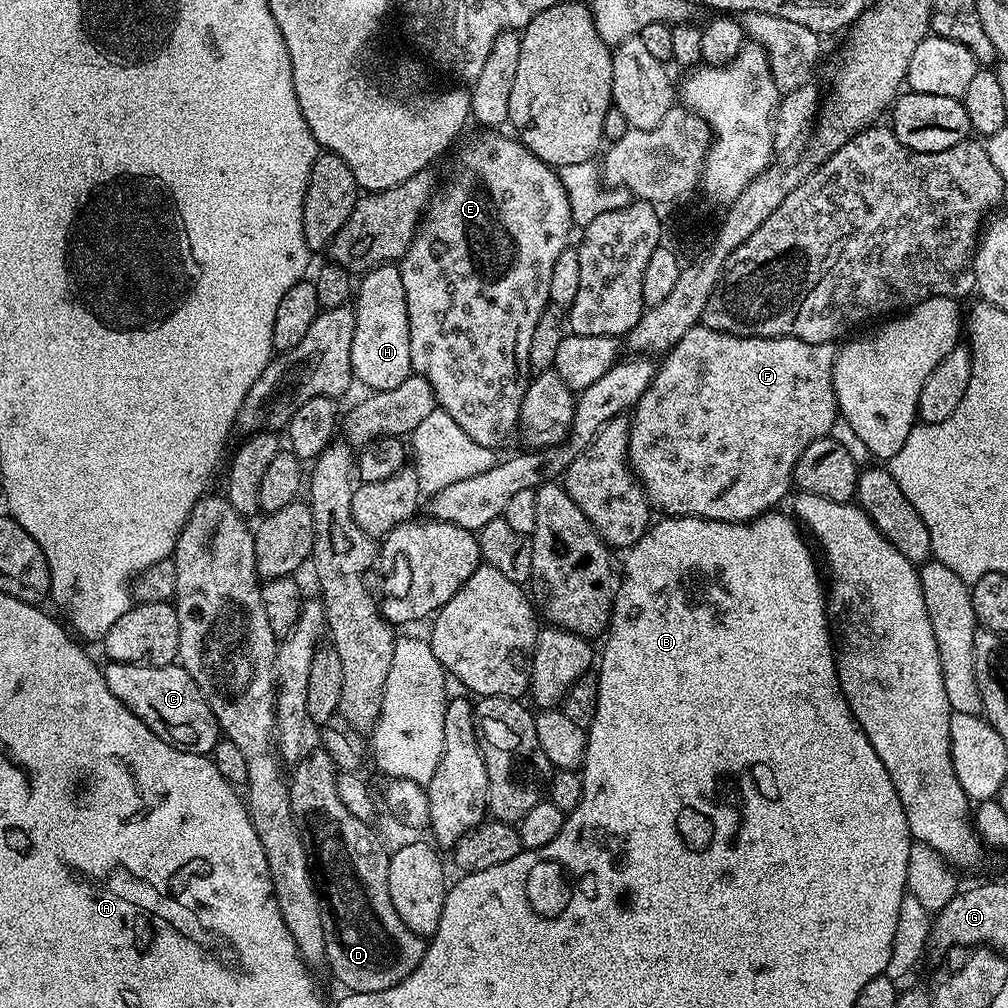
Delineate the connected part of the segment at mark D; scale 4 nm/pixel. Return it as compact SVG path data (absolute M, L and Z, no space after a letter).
M317 746L305 752L301 760L295 761L293 768L296 769L290 775L288 787L292 799L292 817L308 855L316 892L320 896L322 930L326 930L327 967L332 967L333 974L345 984L348 992L390 990L390 986L402 983L418 966L424 957L426 940L405 926L402 918L398 918L398 910L394 910L394 902L390 902L389 849L384 849L379 838L368 829L369 821L354 818L342 798L338 798L338 769L323 747Z

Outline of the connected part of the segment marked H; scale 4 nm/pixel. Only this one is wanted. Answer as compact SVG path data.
M395 263L380 264L359 277L354 288L354 311L354 342L350 346L353 377L372 392L402 386L413 370L406 290L402 290L402 274Z

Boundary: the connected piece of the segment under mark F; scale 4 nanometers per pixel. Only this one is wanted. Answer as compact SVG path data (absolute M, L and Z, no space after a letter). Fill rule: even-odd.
M695 324L672 349L659 361L654 378L642 394L642 398L631 409L628 430L628 462L644 492L648 495L649 505L668 516L703 516L705 520L742 524L763 516L775 509L784 495L787 497L794 488L796 463L798 458L815 440L823 440L829 435L832 423L838 420L836 395L832 389L832 371L836 361L837 349L832 344L807 344L789 336L735 336L729 332L719 332Z

